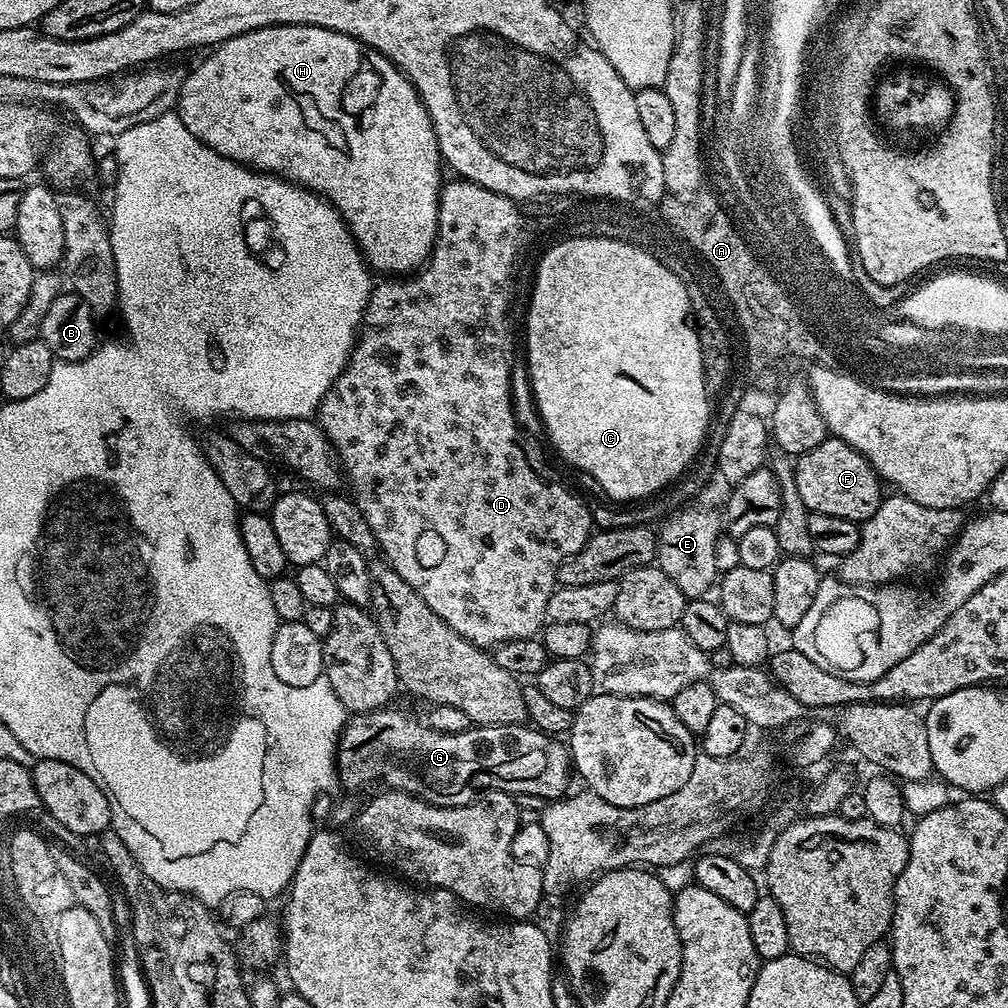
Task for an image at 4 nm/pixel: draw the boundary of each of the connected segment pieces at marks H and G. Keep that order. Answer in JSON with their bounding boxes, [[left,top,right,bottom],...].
[[174,24,442,274],[336,707,573,808]]

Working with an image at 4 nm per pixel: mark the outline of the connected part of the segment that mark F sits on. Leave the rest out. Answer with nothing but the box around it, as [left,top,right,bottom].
[794,438,882,522]

